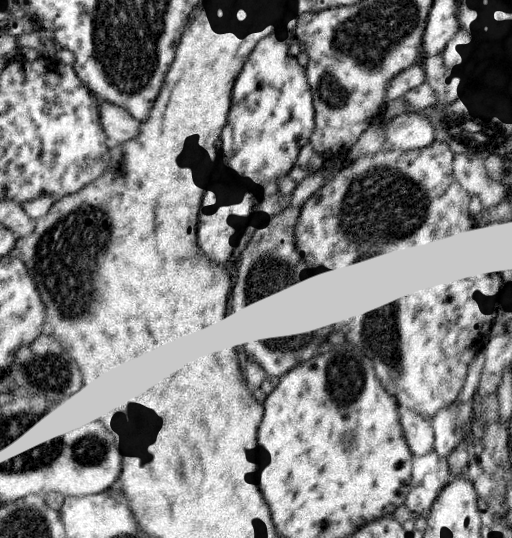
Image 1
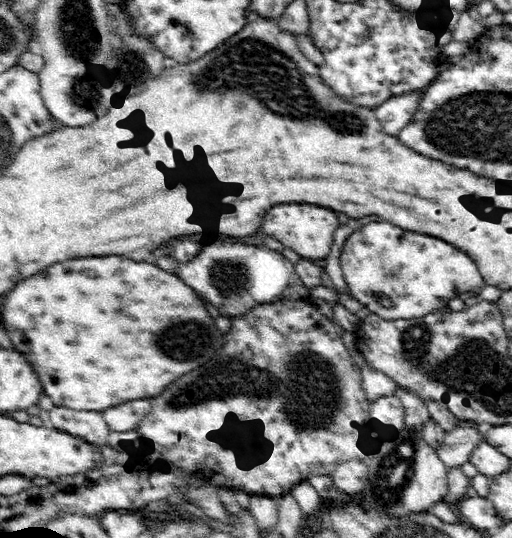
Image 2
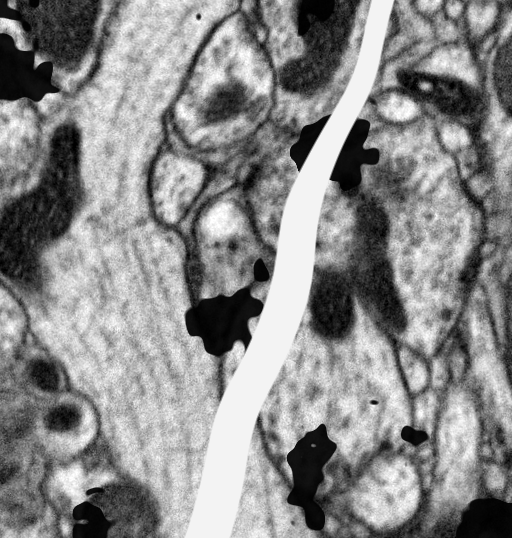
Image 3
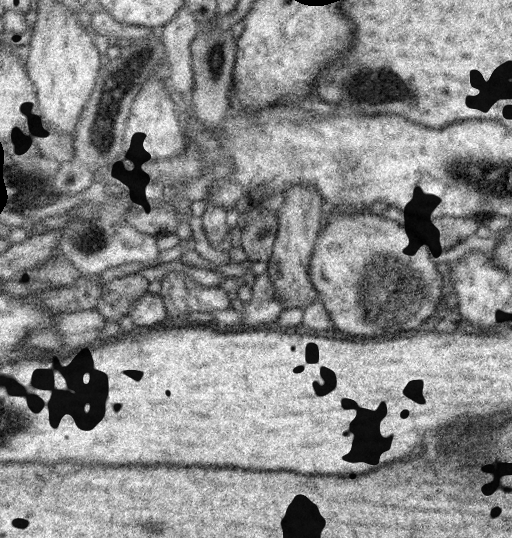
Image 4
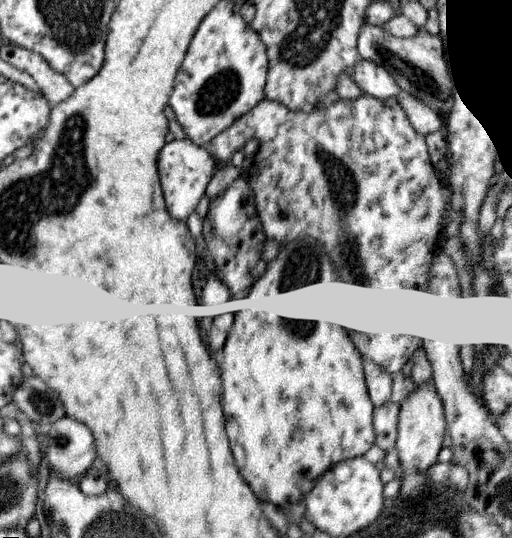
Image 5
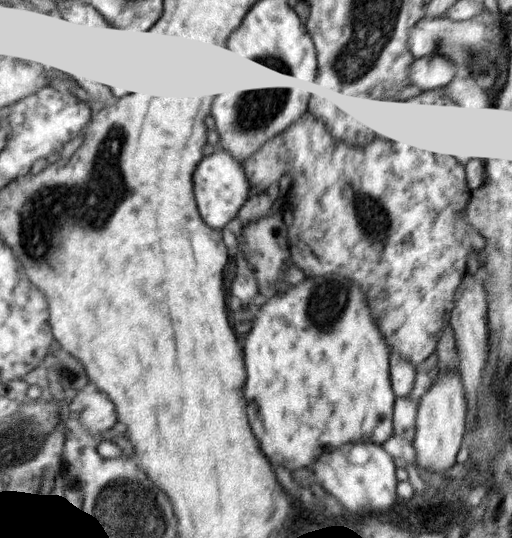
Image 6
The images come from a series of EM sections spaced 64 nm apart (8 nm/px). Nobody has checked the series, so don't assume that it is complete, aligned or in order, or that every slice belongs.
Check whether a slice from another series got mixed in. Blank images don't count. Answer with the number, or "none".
4

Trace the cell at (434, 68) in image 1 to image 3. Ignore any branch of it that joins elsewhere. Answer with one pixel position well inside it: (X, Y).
(419, 28)

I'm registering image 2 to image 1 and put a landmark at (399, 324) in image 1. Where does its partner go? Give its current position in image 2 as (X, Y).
(234, 393)

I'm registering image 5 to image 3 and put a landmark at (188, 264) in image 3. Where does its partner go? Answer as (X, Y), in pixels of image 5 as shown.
(194, 270)

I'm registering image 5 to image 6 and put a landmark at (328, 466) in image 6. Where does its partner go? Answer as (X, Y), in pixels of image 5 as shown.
(311, 493)

